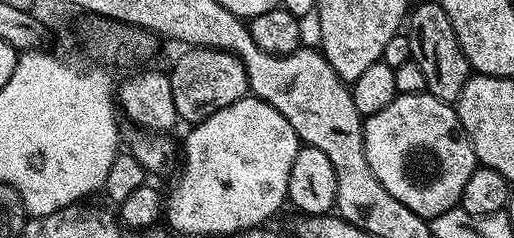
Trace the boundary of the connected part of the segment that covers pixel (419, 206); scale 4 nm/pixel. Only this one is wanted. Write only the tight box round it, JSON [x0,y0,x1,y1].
[363,91,478,217]

